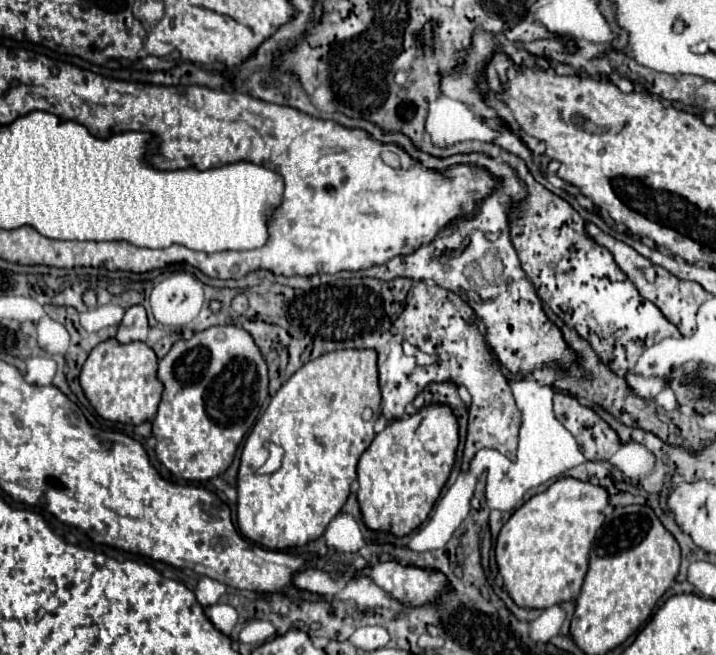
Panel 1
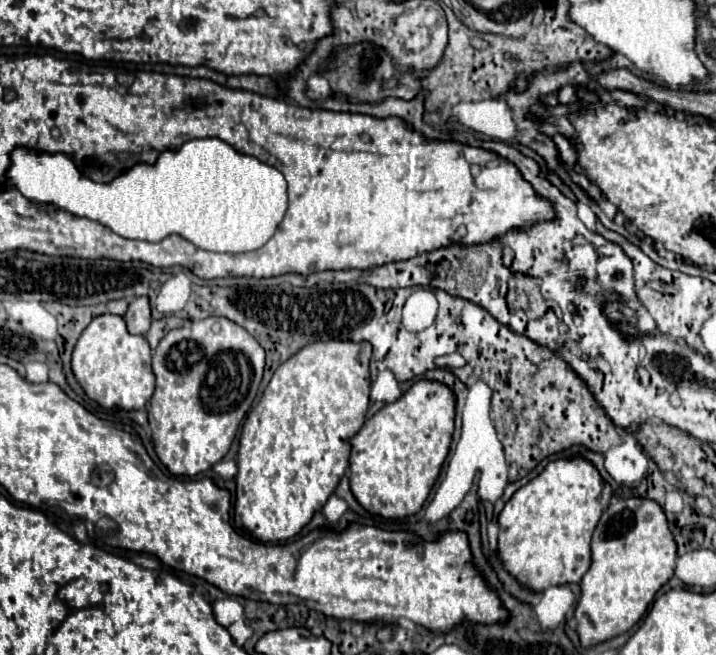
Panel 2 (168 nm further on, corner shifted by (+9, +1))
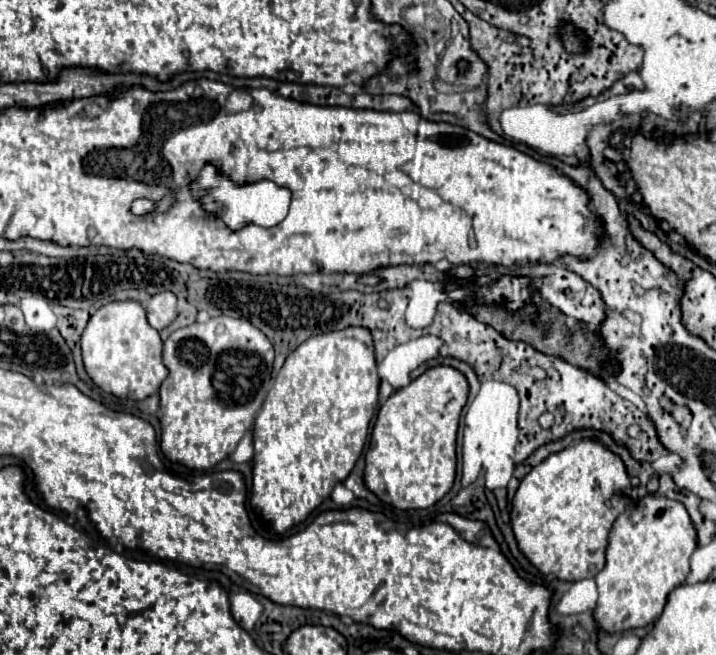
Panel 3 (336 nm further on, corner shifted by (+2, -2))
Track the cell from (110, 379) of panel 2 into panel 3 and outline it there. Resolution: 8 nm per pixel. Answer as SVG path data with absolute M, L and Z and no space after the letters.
M115 301L101 307L87 323L83 337L83 363L87 375L105 393L119 399L141 401L155 395L167 377L161 361L161 337L145 317L145 309L135 301Z

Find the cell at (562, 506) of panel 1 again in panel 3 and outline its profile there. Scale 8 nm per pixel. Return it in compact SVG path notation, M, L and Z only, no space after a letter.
M583 439L559 453L549 455L543 463L531 469L531 473L521 481L513 497L511 529L515 533L519 551L543 575L551 573L559 581L579 581L595 577L605 565L607 533L613 521L617 519L617 515L627 507L629 493L631 493L631 483L623 461L597 441Z

